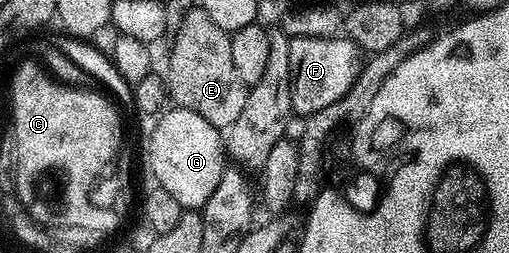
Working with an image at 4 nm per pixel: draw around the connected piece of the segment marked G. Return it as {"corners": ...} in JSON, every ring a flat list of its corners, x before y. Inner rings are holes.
{"corners":[[179,106,166,110,157,121,149,135,149,167,157,178,156,186,167,189,182,209,204,207,227,170,222,132,203,121,199,113,191,113,191,109]]}

